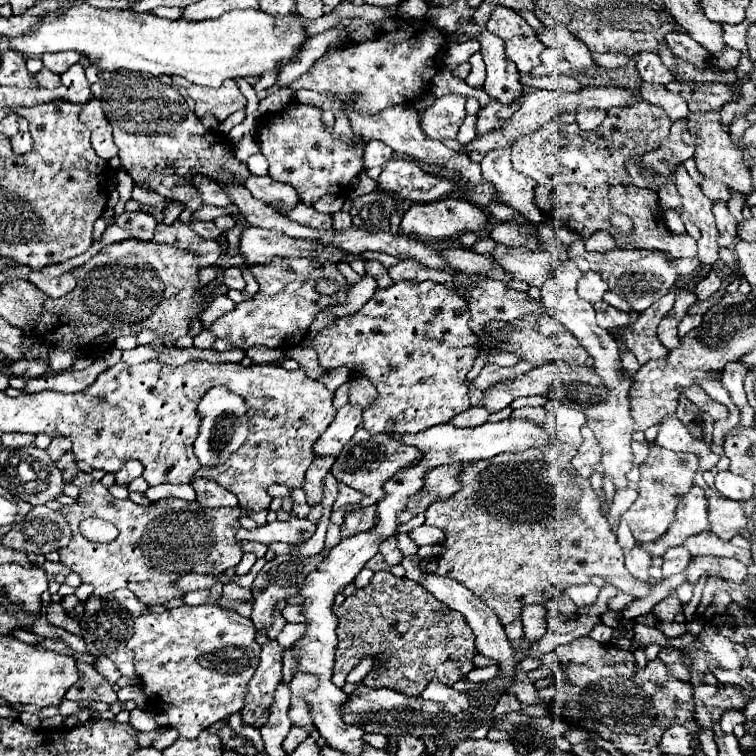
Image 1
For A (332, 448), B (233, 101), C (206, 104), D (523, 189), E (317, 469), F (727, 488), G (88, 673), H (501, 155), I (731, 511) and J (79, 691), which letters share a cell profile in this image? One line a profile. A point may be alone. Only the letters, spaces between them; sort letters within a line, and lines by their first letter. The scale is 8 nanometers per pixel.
A
B C
D H
E
F
G J
I

